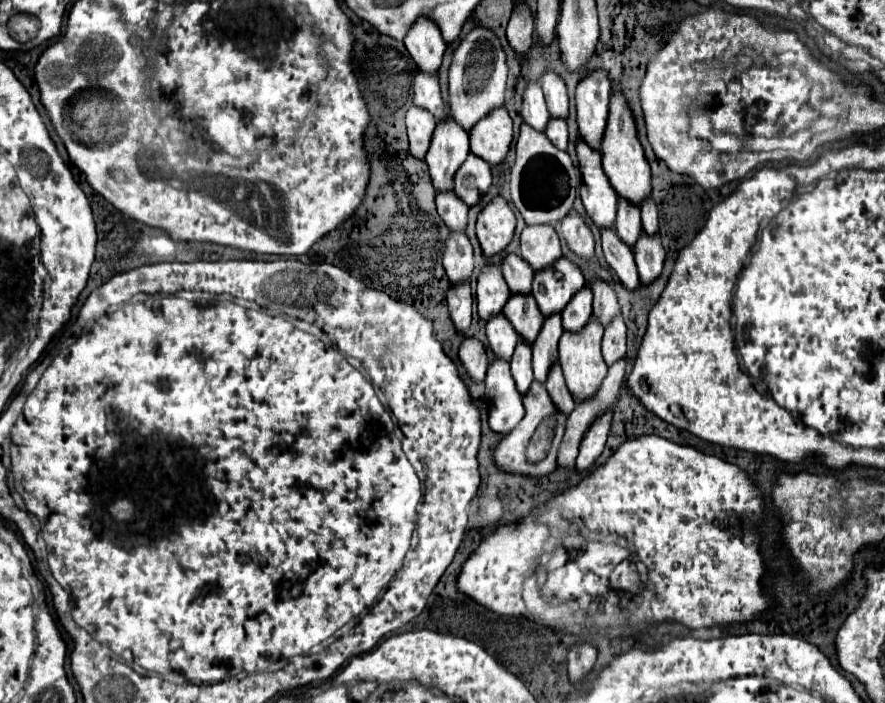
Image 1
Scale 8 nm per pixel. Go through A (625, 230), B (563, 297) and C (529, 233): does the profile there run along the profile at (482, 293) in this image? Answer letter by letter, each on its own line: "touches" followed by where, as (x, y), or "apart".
A: apart
B: apart
C: apart

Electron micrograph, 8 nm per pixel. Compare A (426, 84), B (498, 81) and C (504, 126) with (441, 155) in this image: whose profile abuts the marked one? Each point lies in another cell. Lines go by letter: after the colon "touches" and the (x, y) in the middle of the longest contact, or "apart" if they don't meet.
A: touches (444, 118)
B: touches (457, 121)
C: touches (468, 142)

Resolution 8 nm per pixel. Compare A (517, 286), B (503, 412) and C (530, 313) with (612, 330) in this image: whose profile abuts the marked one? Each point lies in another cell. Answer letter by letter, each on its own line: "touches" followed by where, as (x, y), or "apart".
A: apart
B: apart
C: apart

